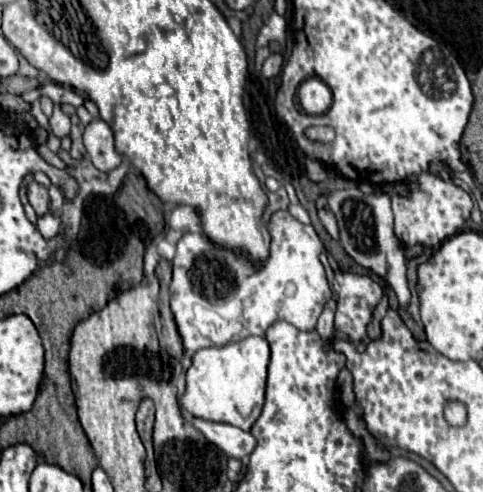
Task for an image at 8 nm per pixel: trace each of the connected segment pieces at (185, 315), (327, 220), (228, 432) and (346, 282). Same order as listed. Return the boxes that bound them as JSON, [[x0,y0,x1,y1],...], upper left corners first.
[[170,210,332,370],[318,208,338,240],[192,420,256,460],[334,272,382,334]]

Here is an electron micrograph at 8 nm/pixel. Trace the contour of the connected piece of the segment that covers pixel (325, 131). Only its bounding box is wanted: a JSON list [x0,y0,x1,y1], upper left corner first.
[306,126,334,142]

